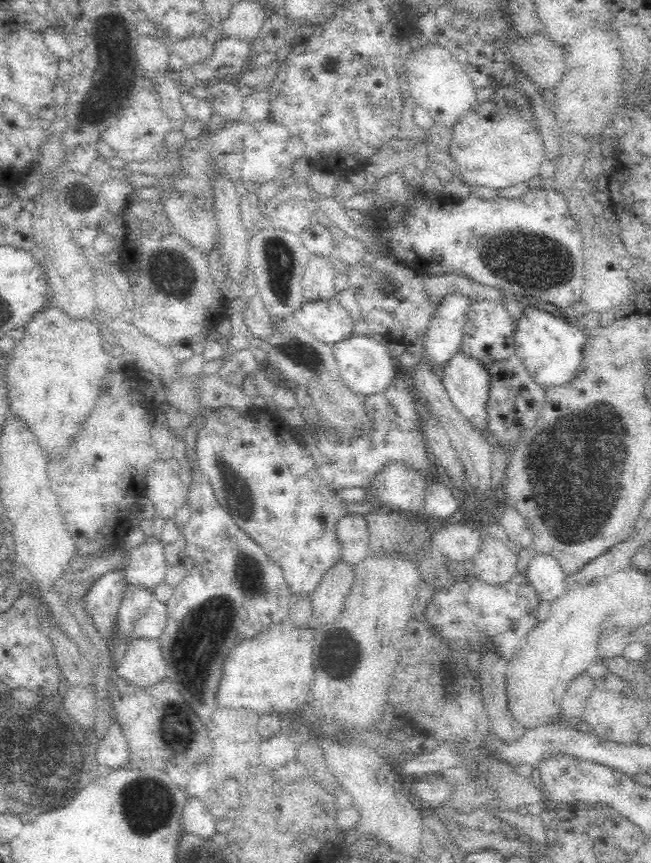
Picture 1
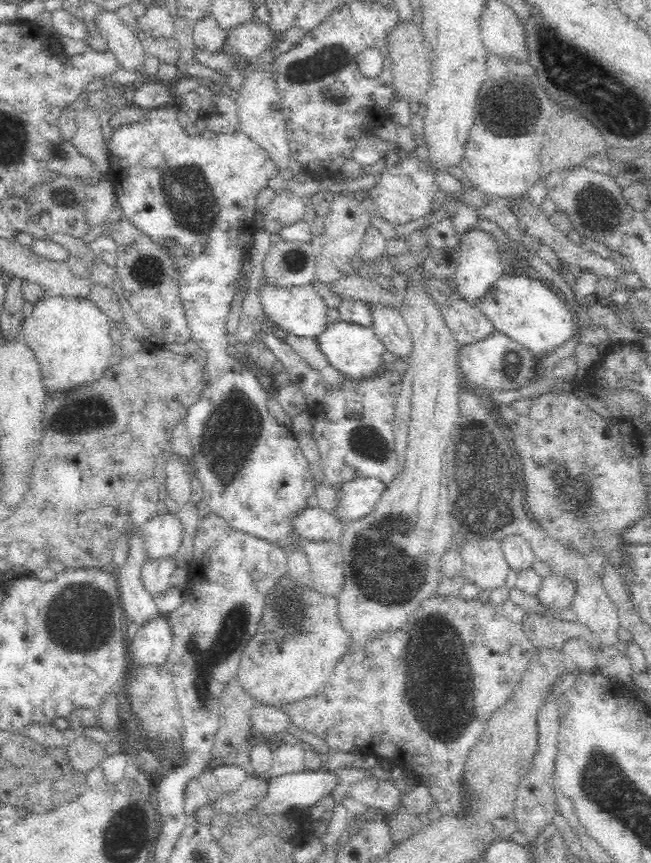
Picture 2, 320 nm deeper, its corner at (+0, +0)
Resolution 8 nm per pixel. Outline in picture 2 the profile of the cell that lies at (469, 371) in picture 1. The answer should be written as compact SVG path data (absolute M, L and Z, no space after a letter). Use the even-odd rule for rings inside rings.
M496 331L487 339L458 347L456 366L459 374L462 374L462 378L464 378L462 389L472 391L472 394L476 394L479 398L528 385L536 364L528 349L520 346L500 331Z

